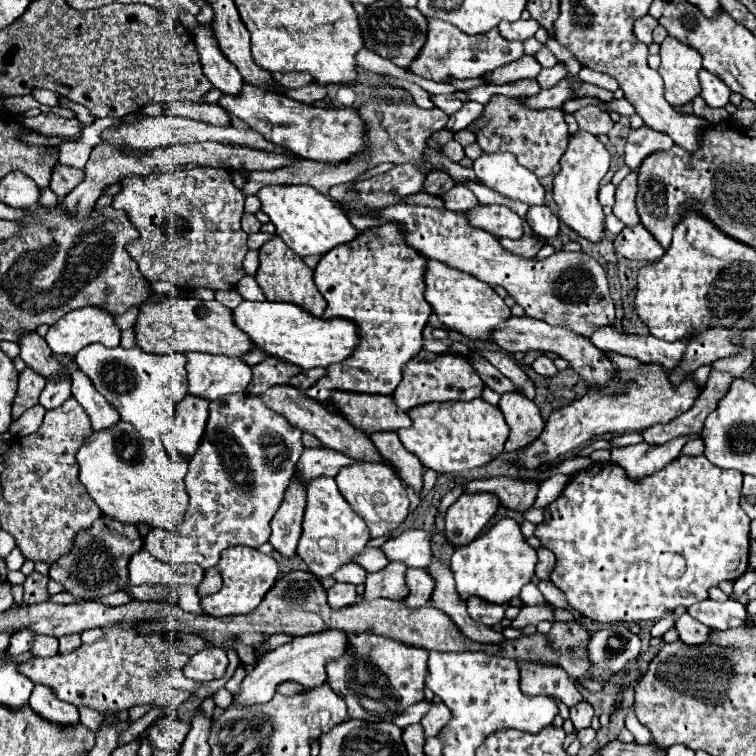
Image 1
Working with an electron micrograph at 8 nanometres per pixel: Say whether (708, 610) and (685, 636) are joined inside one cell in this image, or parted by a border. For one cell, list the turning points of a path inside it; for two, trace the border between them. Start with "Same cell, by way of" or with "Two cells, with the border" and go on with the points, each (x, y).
Two cells, with the border (686, 613), (692, 616), (692, 618), (699, 619), (702, 624), (705, 624), (713, 631)

